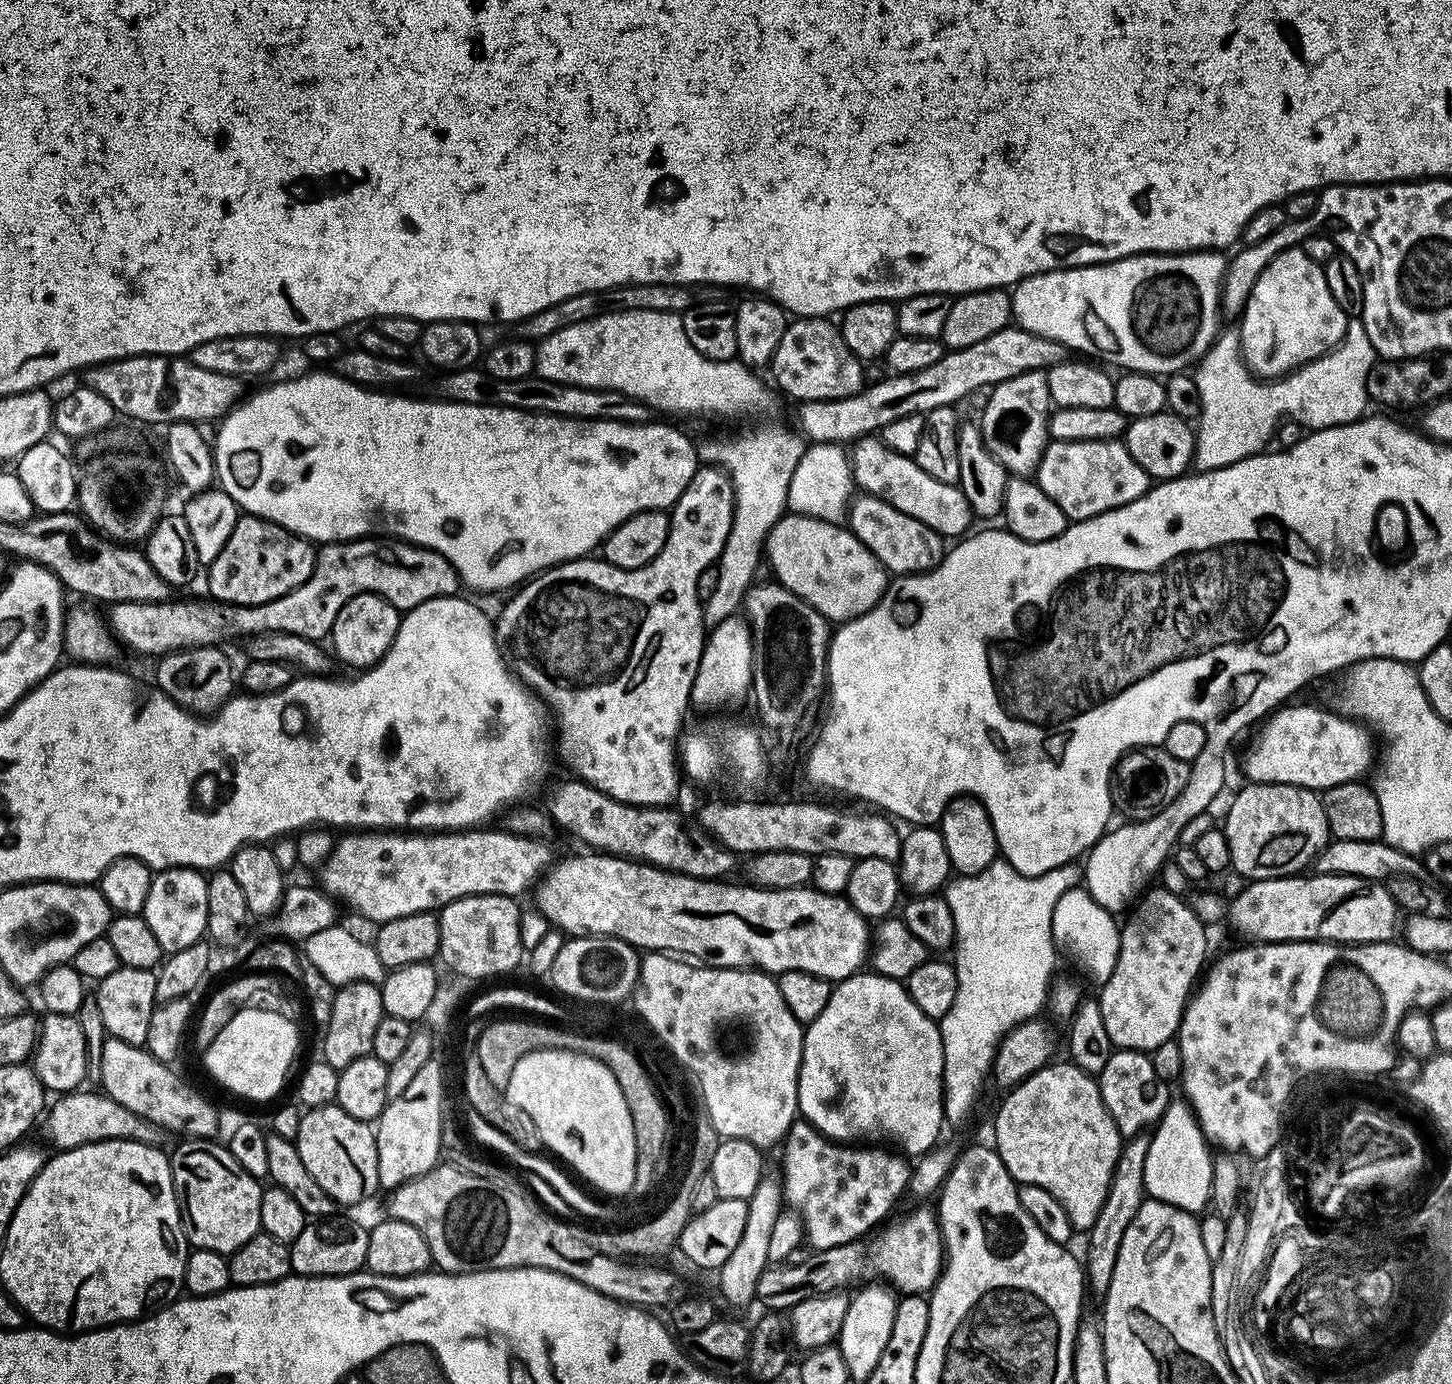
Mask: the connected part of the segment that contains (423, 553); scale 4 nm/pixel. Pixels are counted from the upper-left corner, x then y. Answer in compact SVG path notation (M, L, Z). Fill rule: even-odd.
M361 538L358 540L341 540L328 542L317 551L314 570L302 586L290 590L290 594L282 594L282 598L274 598L274 602L265 604L222 604L211 599L204 600L163 600L161 604L150 602L122 602L113 604L107 609L106 623L113 636L125 649L141 652L144 656L159 658L169 652L180 652L183 648L210 648L223 645L223 640L232 640L235 636L247 638L263 632L281 632L282 634L298 634L298 638L310 638L323 641L334 626L334 618L338 618L338 610L350 602L358 594L373 592L382 597L387 604L395 608L407 610L414 606L422 606L422 602L455 596L461 591L460 575L454 566L442 554L429 548L421 548L419 544L409 544L407 540L395 538Z

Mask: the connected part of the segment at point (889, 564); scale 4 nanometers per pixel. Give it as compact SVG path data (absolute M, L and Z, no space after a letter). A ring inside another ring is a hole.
M868 493L857 495L849 507L847 516L849 531L878 558L883 567L893 575L913 575L934 569L944 559L946 544L936 531L903 514L889 503L882 502Z

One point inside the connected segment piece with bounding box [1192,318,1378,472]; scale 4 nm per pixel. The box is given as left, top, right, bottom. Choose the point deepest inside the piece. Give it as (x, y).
(1239, 411)

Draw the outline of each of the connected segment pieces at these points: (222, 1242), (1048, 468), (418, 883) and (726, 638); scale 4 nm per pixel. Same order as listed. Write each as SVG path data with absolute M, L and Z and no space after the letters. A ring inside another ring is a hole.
M184 1138L170 1152L172 1166L172 1185L176 1191L176 1200L180 1203L180 1220L184 1223L184 1237L192 1248L205 1248L215 1252L231 1254L237 1252L254 1234L261 1231L260 1211L262 1210L262 1184L255 1180L230 1154L223 1143L215 1144L212 1138Z
M1053 440L1046 446L1046 450L1042 454L1042 462L1036 467L1034 479L1040 488L1054 502L1058 502L1058 506L1068 516L1069 521L1075 522L1078 520L1089 520L1103 512L1109 512L1115 508L1126 506L1130 502L1134 502L1138 498L1142 498L1148 493L1150 487L1150 477L1146 474L1146 470L1142 470L1142 466L1138 466L1138 462L1134 462L1134 458L1130 458L1128 447L1120 440L1095 440L1094 442L1058 442Z
M492 826L485 827L483 830L461 830L458 832L433 832L425 834L419 830L352 830L335 841L332 845L332 853L324 859L322 867L319 869L320 881L319 887L327 892L333 900L344 904L348 908L353 908L360 916L365 916L368 920L373 920L373 925L379 926L394 918L402 918L409 916L415 912L430 912L439 910L445 904L454 902L463 896L485 896L486 894L494 894L495 896L510 896L520 898L524 891L535 889L538 881L544 876L554 864L552 858L552 848L543 839L535 836L520 836L517 832L501 830L495 832Z
M743 615L726 618L712 628L706 636L702 662L692 687L691 707L724 708L727 704L740 704L749 699L752 687L752 630Z

